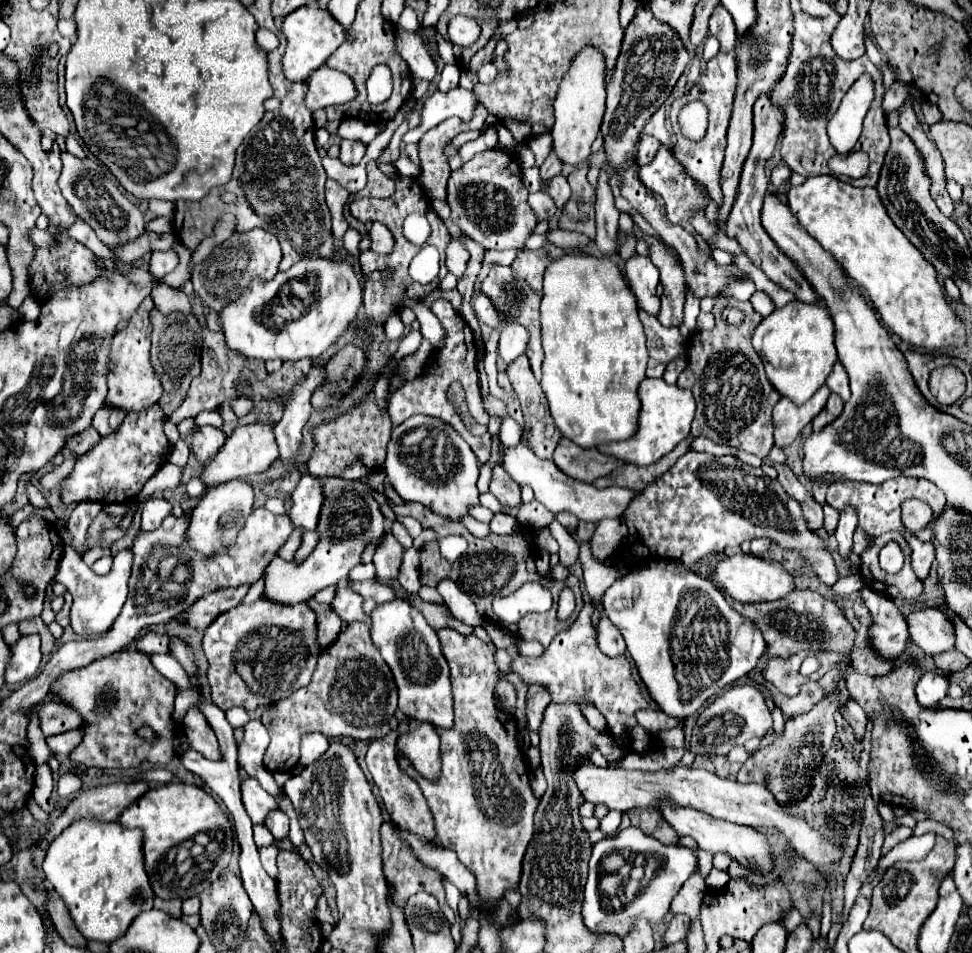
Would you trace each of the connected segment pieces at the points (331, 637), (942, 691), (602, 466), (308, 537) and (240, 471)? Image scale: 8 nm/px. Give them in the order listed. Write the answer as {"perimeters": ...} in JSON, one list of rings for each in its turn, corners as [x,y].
{"perimeters":[[[[314,598],[308,600],[308,606],[318,616],[316,644],[320,646],[320,652],[322,652],[322,650],[326,650],[326,646],[332,646],[332,642],[336,642],[336,634],[340,634],[340,630],[342,630],[342,620],[336,616],[336,612],[332,610],[332,606],[318,604]]],[[[934,670],[934,672],[926,672],[918,684],[916,684],[916,698],[918,698],[918,704],[924,706],[924,708],[932,708],[936,706],[944,696],[946,696],[946,690],[948,690],[948,678],[944,678],[942,672]]],[[[564,438],[554,450],[554,464],[570,478],[588,484],[600,476],[608,476],[614,468],[622,466],[620,460],[604,456],[592,448],[580,448],[568,438]]],[[[310,530],[310,532],[304,532],[304,538],[302,538],[302,546],[298,548],[294,560],[296,562],[302,562],[314,548],[316,548],[316,542],[320,540],[320,532],[318,530]]],[[[248,424],[248,426],[240,426],[236,428],[226,444],[222,446],[222,450],[218,450],[206,464],[202,474],[198,476],[206,488],[214,488],[218,484],[236,480],[236,478],[246,478],[258,472],[264,472],[266,468],[270,468],[270,464],[278,458],[278,444],[274,438],[274,430],[268,424]]]]}

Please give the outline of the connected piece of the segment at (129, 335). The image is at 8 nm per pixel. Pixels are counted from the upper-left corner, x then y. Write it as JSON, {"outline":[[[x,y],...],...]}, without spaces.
{"outline":[[[146,298],[136,314],[132,314],[126,330],[118,332],[110,344],[110,372],[108,372],[108,396],[104,400],[106,406],[118,408],[124,412],[140,412],[150,408],[162,396],[162,386],[158,374],[154,374],[150,364],[150,332],[152,324],[148,312],[152,310],[152,298]]]}

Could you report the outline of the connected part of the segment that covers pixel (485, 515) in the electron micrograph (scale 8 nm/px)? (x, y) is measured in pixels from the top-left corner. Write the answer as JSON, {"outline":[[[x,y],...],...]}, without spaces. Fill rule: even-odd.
{"outline":[[[480,504],[470,506],[469,514],[471,514],[471,516],[474,516],[474,518],[480,522],[490,522],[490,518],[494,516],[494,513],[492,511],[481,506]]]}

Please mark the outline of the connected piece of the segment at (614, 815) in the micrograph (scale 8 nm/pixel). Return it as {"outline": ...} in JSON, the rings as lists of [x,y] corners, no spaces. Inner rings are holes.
{"outline":[[[610,810],[608,814],[600,820],[599,829],[607,835],[615,833],[621,822],[622,812]]]}

